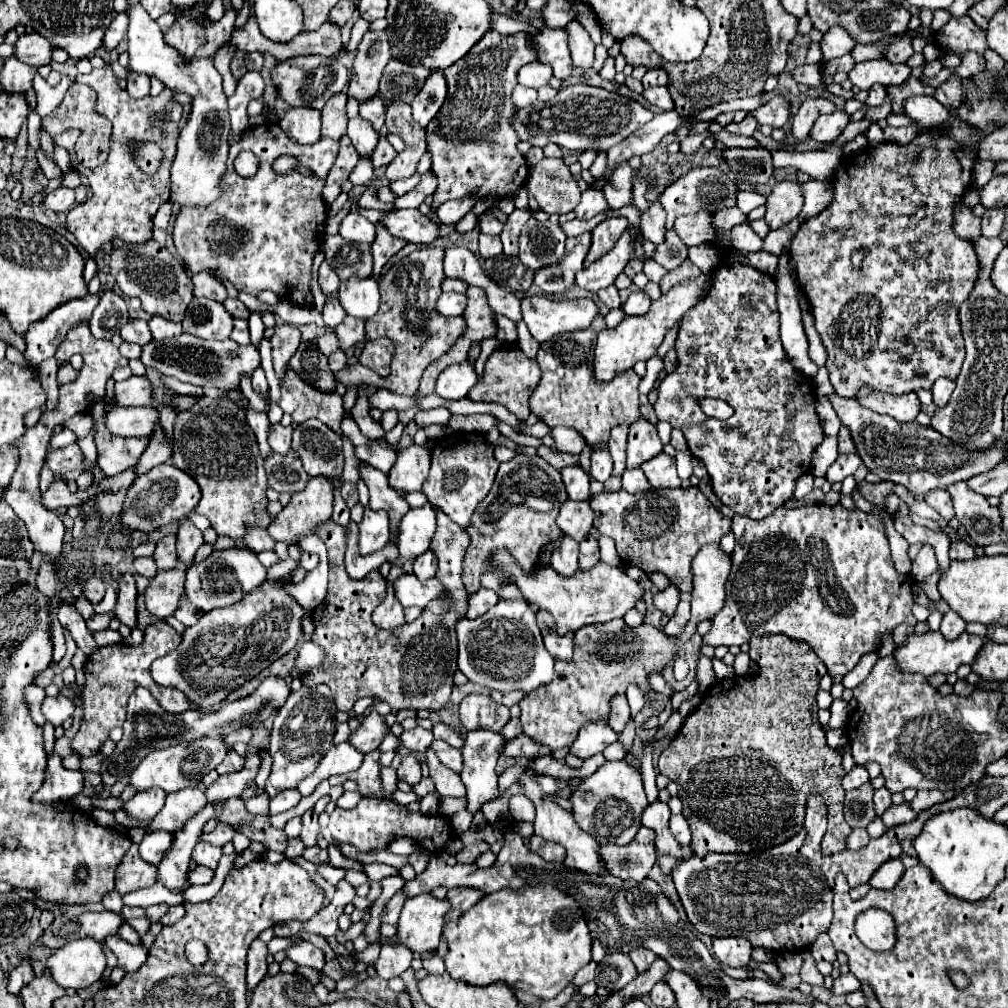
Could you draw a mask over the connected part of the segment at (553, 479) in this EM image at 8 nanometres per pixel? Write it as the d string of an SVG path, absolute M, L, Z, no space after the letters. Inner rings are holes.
M518 453L512 461L502 463L490 493L486 499L482 499L472 515L472 523L466 529L472 539L470 547L466 549L462 571L466 593L472 595L480 589L480 573L492 571L486 563L486 557L496 549L506 547L512 555L518 557L518 561L522 561L522 569L530 571L530 567L538 563L540 551L552 541L560 539L562 531L556 527L556 515L566 499L568 495L560 471L556 471L538 455L526 457L524 453Z

